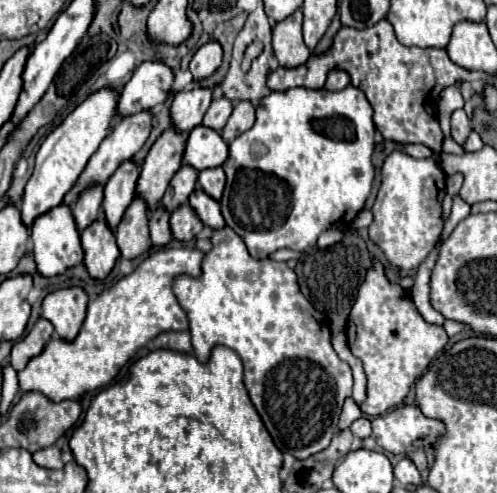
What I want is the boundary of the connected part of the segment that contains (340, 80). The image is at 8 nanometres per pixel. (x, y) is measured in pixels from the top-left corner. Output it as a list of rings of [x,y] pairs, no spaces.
[[[332,68],[332,70],[328,72],[328,78],[326,78],[324,88],[330,90],[330,92],[336,92],[336,90],[346,88],[348,84],[350,84],[350,76],[348,76],[348,72],[344,72],[344,70],[340,70],[340,68]]]

